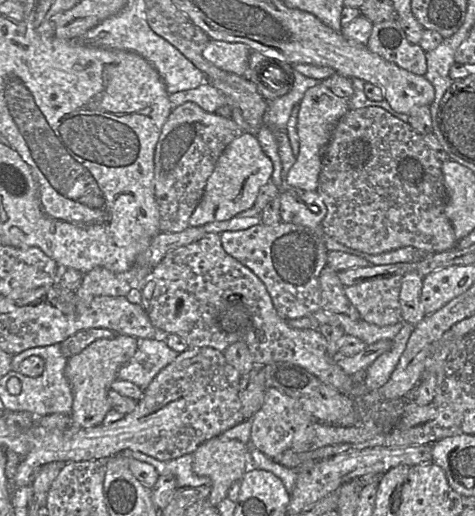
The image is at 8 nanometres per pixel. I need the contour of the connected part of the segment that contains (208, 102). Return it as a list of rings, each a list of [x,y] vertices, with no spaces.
[[[206,81],[197,88],[169,94],[169,101],[172,109],[193,102],[208,113],[214,113],[220,106],[229,106],[228,98]]]

